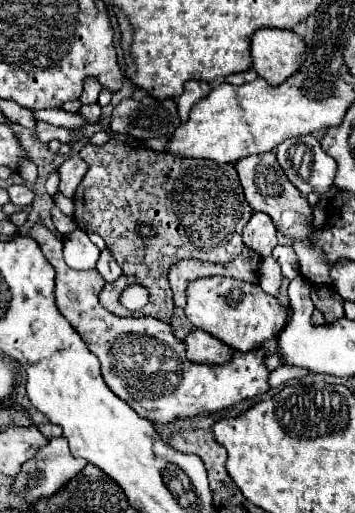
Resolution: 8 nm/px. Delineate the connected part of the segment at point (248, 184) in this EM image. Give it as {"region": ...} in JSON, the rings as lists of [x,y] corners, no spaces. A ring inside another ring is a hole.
{"region":[[[260,153],[260,155],[252,155],[252,157],[244,157],[240,159],[236,165],[236,171],[240,175],[240,183],[246,195],[246,201],[250,203],[250,207],[254,211],[264,211],[272,217],[276,229],[288,237],[296,239],[306,239],[312,235],[312,207],[308,205],[308,201],[300,195],[300,191],[288,181],[286,173],[282,171],[282,167],[276,161],[276,155],[270,153]]]}

